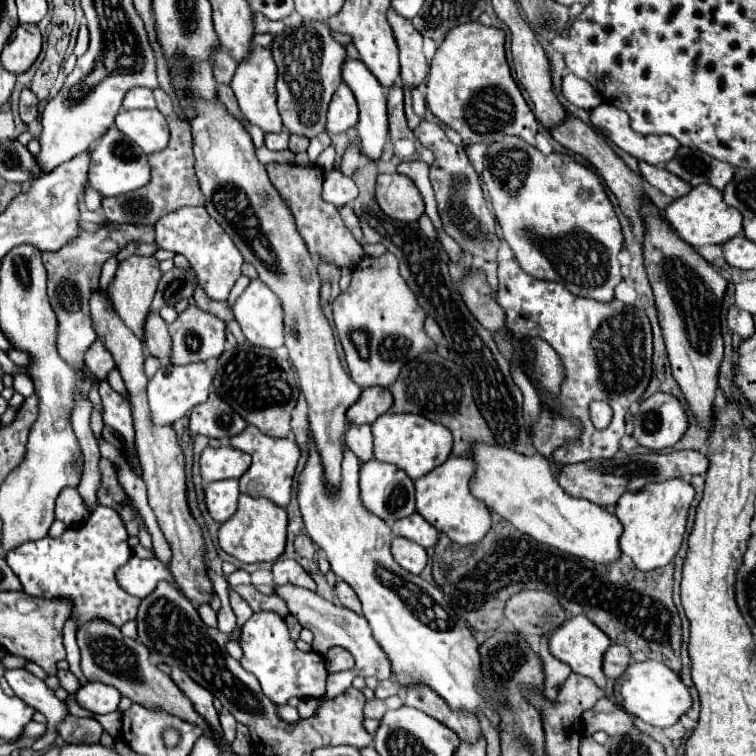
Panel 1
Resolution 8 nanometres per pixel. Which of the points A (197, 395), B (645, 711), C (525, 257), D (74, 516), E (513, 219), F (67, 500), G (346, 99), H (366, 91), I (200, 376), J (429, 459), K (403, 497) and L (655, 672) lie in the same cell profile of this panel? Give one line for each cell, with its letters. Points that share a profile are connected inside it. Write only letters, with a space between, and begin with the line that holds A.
A I
B L
C E
D F
G
H
J
K

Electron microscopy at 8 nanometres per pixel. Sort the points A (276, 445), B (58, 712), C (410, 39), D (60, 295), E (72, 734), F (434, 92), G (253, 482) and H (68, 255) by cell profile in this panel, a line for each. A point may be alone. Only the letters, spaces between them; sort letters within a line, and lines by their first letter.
A G
B
C
D H
E
F

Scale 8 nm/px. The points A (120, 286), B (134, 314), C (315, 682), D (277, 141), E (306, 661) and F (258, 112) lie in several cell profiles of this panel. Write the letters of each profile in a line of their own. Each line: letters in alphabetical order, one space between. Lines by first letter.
A B
C E
D
F

